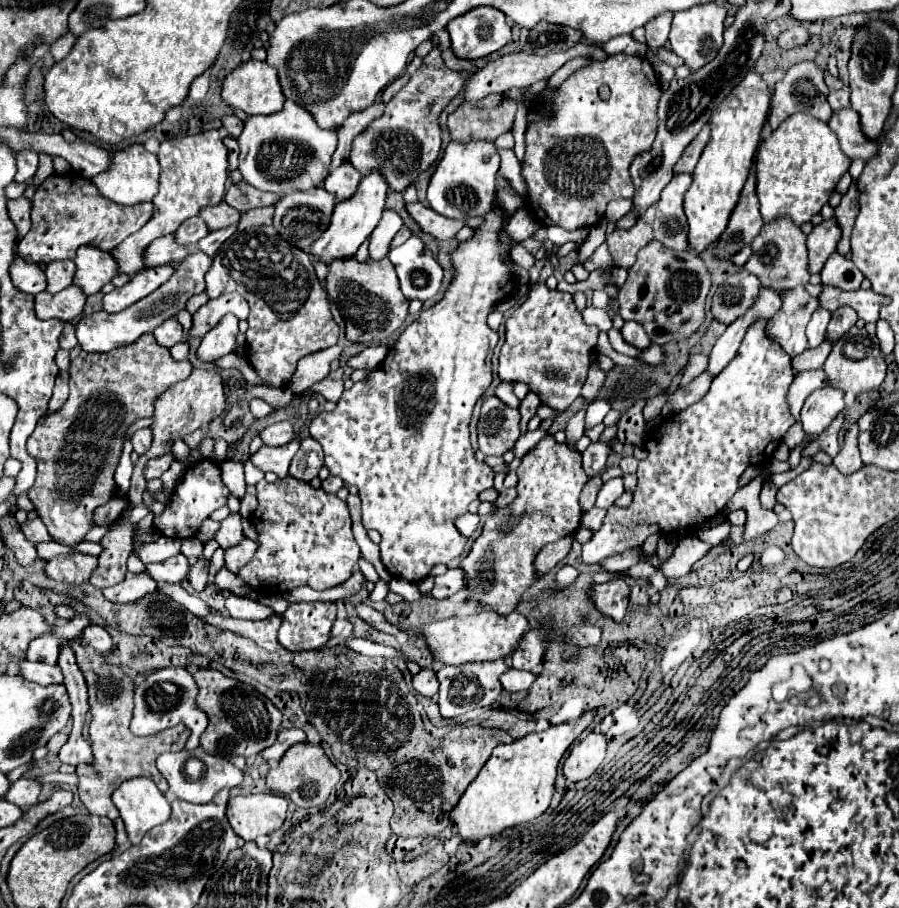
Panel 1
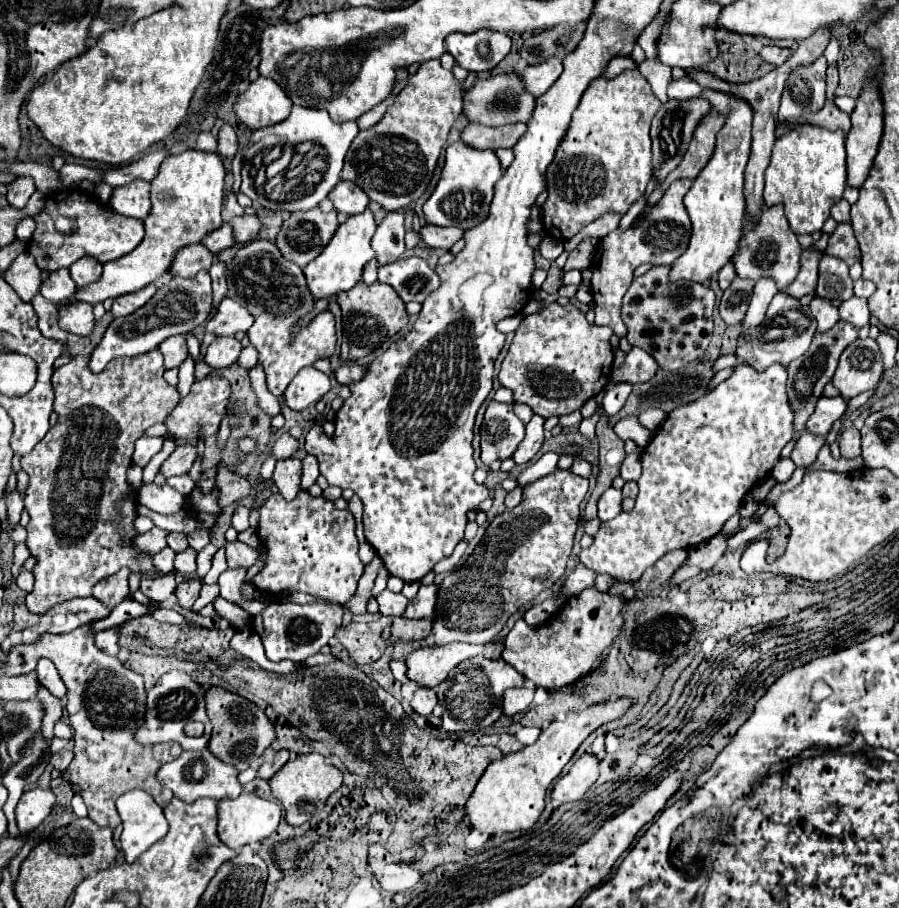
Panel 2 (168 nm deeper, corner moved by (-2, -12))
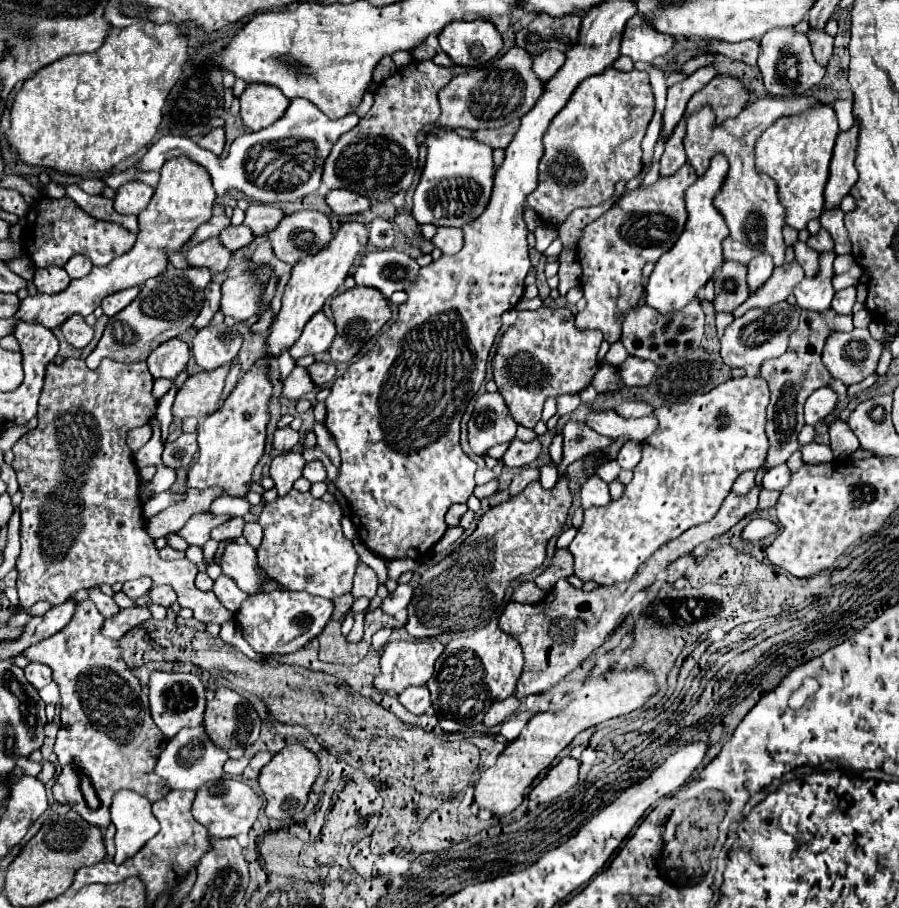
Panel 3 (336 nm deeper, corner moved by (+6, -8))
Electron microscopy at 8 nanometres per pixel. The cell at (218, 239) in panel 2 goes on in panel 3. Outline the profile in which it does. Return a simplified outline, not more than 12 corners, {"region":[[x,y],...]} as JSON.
{"region":[[245,224],[219,234],[229,250],[245,248],[255,240]]}

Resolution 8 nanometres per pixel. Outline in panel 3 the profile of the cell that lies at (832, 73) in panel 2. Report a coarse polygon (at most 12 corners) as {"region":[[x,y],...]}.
{"region":[[809,30],[811,50],[827,66],[833,38],[823,30]]}

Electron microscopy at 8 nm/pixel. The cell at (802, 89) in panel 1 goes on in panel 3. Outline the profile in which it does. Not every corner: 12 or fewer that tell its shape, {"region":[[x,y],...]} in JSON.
{"region":[[795,28],[759,40],[757,66],[771,96],[799,96],[825,68]]}

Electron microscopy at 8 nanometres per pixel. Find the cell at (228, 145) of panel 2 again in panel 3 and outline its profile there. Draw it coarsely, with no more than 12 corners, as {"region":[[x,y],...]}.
{"region":[[213,128],[199,142],[201,148],[221,156],[225,130]]}

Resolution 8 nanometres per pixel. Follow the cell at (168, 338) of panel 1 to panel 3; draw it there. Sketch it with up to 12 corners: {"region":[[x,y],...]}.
{"region":[[175,338],[153,350],[147,366],[155,380],[175,380],[187,368],[189,346]]}

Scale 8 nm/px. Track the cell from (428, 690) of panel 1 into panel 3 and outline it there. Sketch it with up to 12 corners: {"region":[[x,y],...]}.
{"region":[[409,686],[399,702],[411,714],[423,714],[431,706],[427,686]]}

